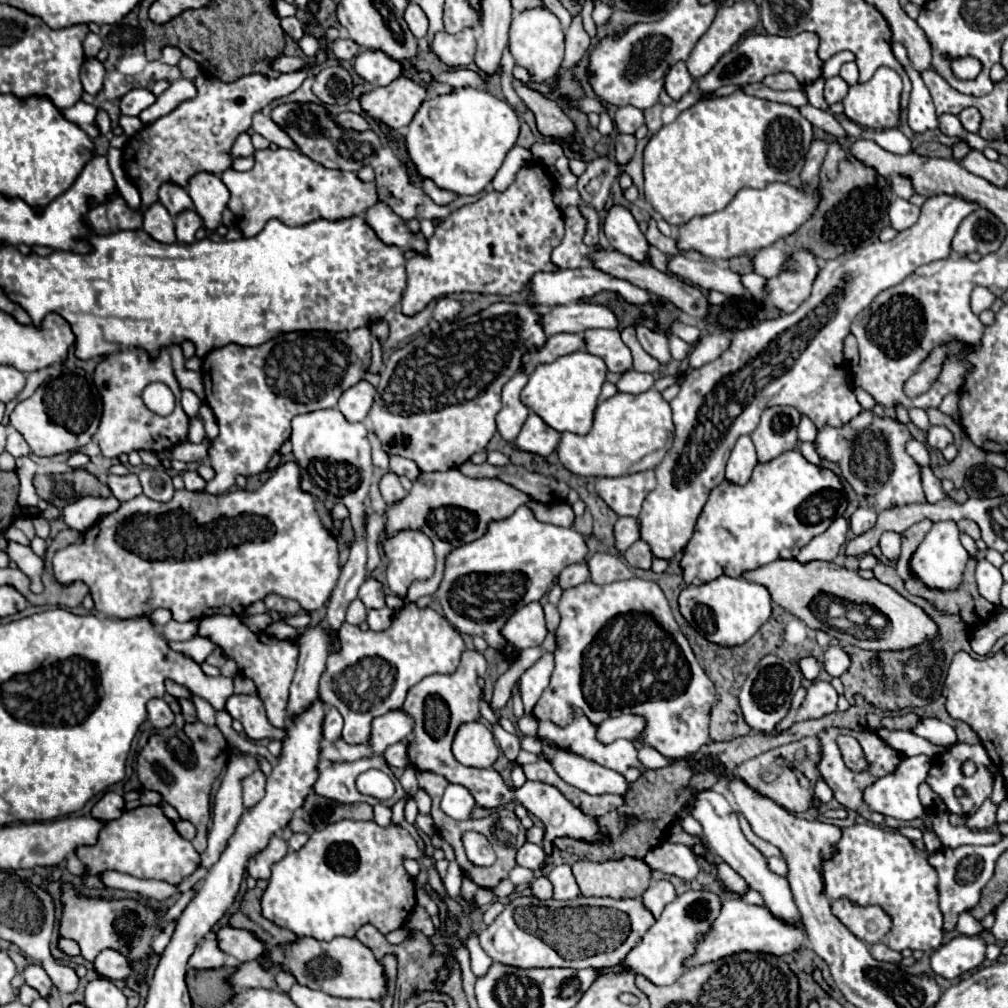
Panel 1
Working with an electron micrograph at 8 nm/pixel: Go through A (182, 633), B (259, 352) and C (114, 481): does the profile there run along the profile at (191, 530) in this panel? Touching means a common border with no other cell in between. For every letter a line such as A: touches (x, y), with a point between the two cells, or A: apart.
A: touches (185, 621)
B: touches (218, 494)
C: touches (132, 498)

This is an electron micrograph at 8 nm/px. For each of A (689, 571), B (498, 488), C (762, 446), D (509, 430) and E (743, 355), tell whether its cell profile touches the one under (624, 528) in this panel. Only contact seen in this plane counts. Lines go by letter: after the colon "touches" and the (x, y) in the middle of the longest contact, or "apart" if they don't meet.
A: apart
B: apart
C: apart
D: apart
E: touches (638, 527)

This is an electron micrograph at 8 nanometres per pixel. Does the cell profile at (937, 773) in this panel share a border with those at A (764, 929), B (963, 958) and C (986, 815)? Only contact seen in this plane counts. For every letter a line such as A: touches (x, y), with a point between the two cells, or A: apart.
A: apart
B: apart
C: touches (978, 808)

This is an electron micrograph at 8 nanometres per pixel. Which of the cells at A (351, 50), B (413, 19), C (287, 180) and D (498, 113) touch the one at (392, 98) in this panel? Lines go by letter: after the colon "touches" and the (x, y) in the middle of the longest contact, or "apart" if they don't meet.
A: apart
B: apart
C: apart
D: touches (415, 113)

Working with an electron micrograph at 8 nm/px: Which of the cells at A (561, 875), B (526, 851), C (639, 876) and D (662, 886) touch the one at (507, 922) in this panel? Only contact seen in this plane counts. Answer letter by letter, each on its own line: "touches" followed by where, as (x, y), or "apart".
A: touches (565, 900)
B: apart
C: touches (609, 897)
D: touches (647, 909)

